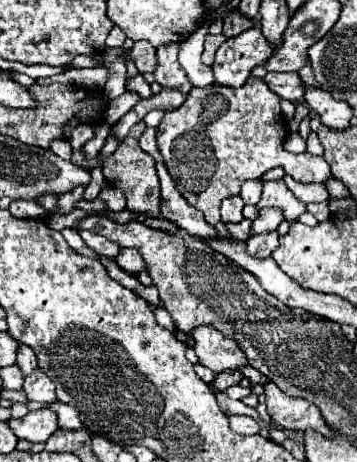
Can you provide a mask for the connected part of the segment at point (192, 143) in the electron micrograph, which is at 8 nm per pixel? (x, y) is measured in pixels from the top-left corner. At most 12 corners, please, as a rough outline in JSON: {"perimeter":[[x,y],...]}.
{"perimeter":[[253,76],[191,88],[157,128],[175,186],[215,226],[221,200],[293,154],[281,98]]}

